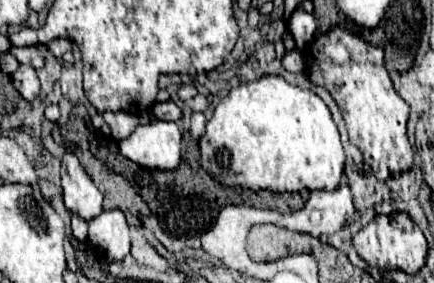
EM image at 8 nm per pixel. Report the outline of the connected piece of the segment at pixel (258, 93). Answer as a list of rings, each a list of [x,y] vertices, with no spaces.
[[[263,76],[255,82],[247,82],[247,84],[241,84],[237,88],[231,88],[231,92],[217,104],[213,118],[207,122],[207,132],[199,140],[199,148],[201,148],[201,156],[203,156],[201,166],[205,168],[205,172],[209,176],[217,178],[219,184],[223,184],[223,186],[241,186],[241,188],[251,188],[251,190],[269,190],[269,192],[335,190],[341,184],[343,164],[345,164],[345,152],[343,152],[343,146],[341,146],[341,140],[339,140],[339,130],[337,130],[337,124],[331,118],[331,112],[329,112],[327,104],[313,90],[301,90],[299,86],[289,84],[281,76]]]

